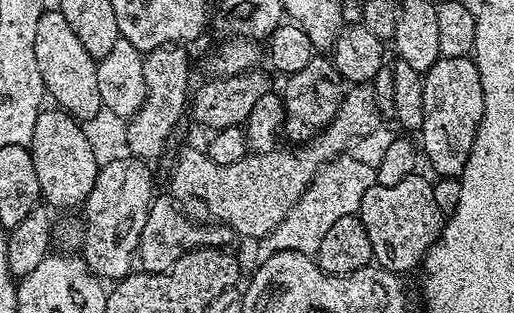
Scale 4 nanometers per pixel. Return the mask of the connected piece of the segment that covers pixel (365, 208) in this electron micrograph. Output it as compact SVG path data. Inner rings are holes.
M410 174L401 180L401 184L373 185L362 197L357 213L369 236L374 265L400 276L422 263L427 249L439 239L439 233L443 231L445 215L441 208L437 208L432 179L422 178L421 174Z

